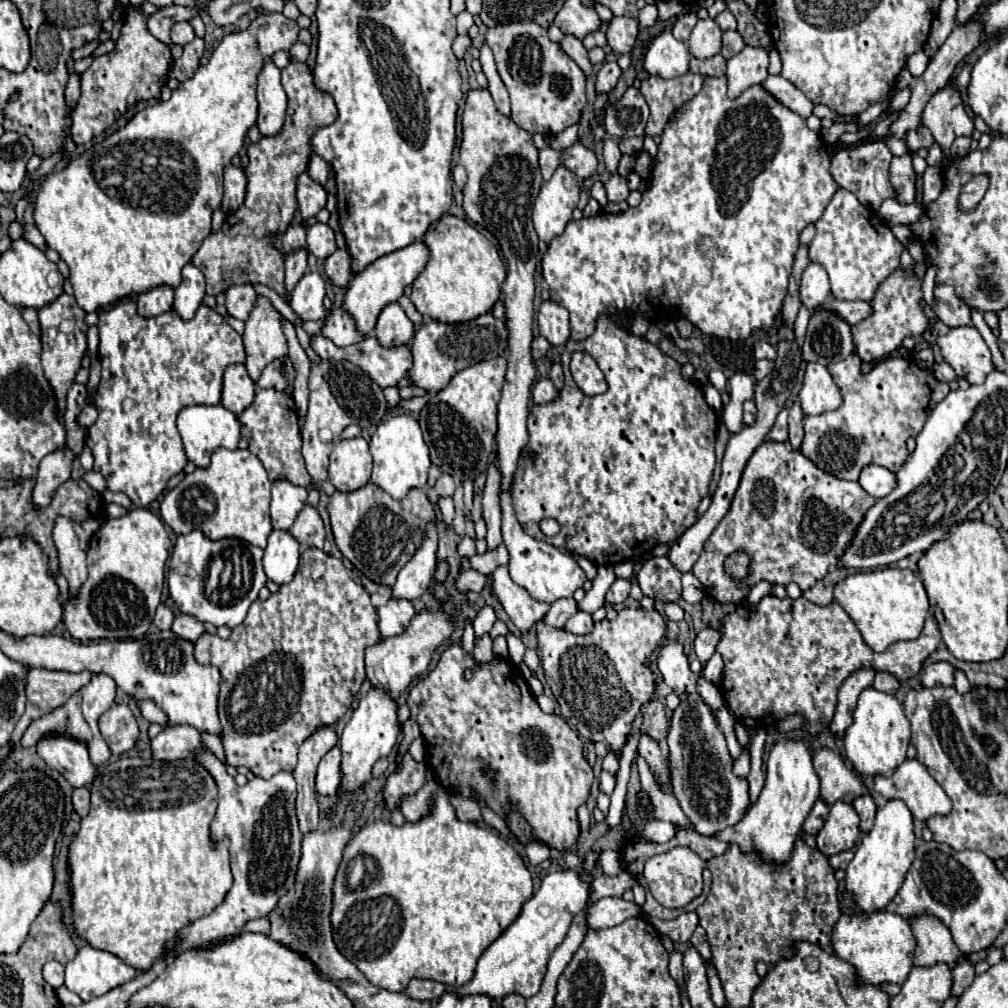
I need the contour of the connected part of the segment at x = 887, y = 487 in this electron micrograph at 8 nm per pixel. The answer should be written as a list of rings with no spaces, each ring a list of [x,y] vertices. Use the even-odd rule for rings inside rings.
[[[867,465],[867,467],[863,467],[863,471],[859,475],[859,485],[875,499],[889,495],[895,483],[897,483],[895,473],[891,473],[885,467],[879,467],[879,465]]]

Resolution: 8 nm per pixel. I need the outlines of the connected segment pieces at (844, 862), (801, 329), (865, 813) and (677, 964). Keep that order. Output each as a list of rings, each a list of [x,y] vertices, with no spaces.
[[[841,851],[841,853],[833,855],[833,857],[829,857],[829,863],[831,863],[833,869],[847,869],[851,859],[853,859],[853,851]]]
[[[801,307],[799,315],[797,315],[797,321],[795,321],[795,343],[799,345],[799,349],[803,347],[803,339],[805,339],[809,317],[811,317],[811,311],[805,309],[805,307]]]
[[[867,795],[867,797],[857,797],[857,799],[853,801],[853,807],[855,807],[855,811],[857,811],[859,819],[861,819],[859,829],[861,829],[863,833],[869,833],[869,829],[873,827],[873,821],[875,821],[875,813],[877,813],[877,805],[875,805],[873,797],[871,797],[871,795]]]
[[[671,953],[671,961],[669,961],[669,969],[671,969],[671,977],[677,983],[683,983],[683,965],[681,965],[681,953]]]

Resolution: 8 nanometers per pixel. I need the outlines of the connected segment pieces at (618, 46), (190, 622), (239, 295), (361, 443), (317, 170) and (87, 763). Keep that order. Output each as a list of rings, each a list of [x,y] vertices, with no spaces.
[[[613,17],[607,29],[607,43],[611,45],[615,55],[631,53],[639,33],[639,21],[629,17]]]
[[[179,613],[179,615],[173,619],[171,631],[177,633],[179,637],[185,637],[187,641],[197,641],[205,629],[203,629],[203,623],[201,623],[199,619],[195,619],[193,615]]]
[[[243,283],[243,285],[233,285],[225,291],[227,295],[227,311],[231,317],[235,319],[241,319],[245,321],[253,309],[253,303],[255,303],[255,297],[257,293],[253,291],[253,287],[249,283]]]
[[[363,437],[341,439],[335,443],[329,463],[329,481],[339,491],[355,491],[371,477],[371,453]]]
[[[313,155],[311,161],[309,161],[309,167],[307,167],[307,175],[309,175],[313,181],[325,185],[327,179],[329,179],[329,175],[331,175],[331,167],[329,167],[329,163],[323,161],[319,155]]]
[[[49,733],[37,743],[37,753],[49,767],[63,773],[73,787],[89,787],[95,779],[95,765],[89,759],[87,745],[75,739]]]

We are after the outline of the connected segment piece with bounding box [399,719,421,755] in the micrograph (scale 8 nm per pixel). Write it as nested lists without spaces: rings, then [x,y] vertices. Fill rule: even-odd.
[[[407,719],[405,721],[405,725],[403,725],[403,743],[401,743],[401,747],[399,747],[399,753],[403,755],[405,751],[407,751],[407,745],[413,741],[413,739],[417,739],[421,733],[417,731],[417,723],[413,721],[413,719]]]

